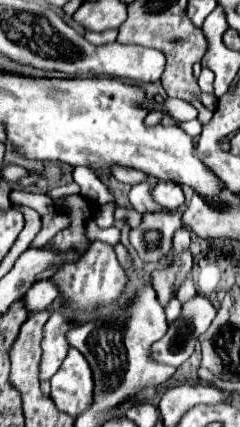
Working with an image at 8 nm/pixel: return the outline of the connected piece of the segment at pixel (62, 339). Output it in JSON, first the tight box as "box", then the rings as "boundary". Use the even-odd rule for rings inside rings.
{"box":[40,310,72,382],"boundary":[[[56,310],[50,320],[44,326],[44,338],[42,338],[42,358],[40,358],[40,382],[50,380],[56,370],[60,368],[62,360],[68,352],[66,332],[72,326],[66,322],[64,310]]]}

